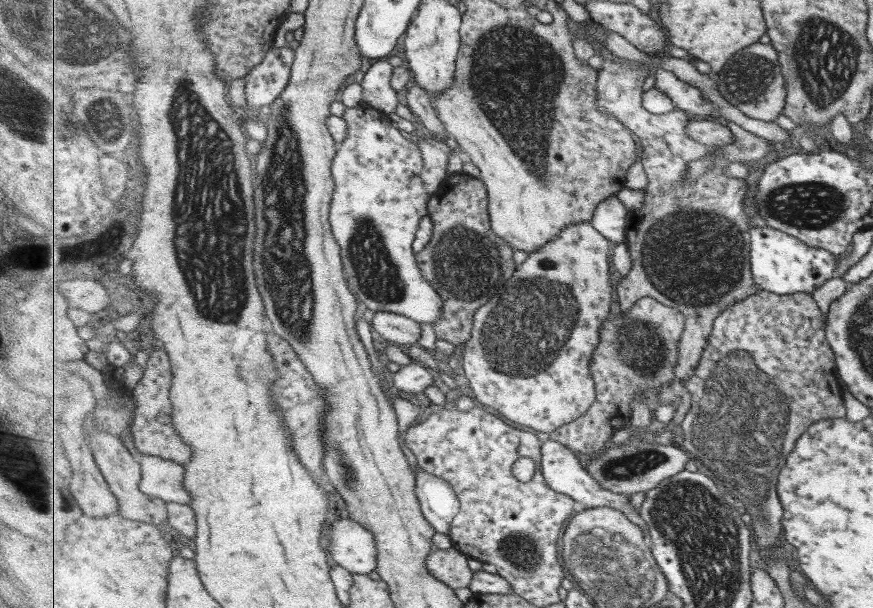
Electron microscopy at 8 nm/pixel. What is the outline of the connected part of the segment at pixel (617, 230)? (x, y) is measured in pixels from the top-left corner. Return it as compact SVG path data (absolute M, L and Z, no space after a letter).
M614 195L599 205L591 221L594 227L612 242L626 243L628 218L628 208L619 201L619 196Z

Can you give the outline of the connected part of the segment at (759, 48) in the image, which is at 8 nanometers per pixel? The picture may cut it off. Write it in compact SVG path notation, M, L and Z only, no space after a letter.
M761 42L744 49L733 56L718 74L718 90L727 102L746 116L773 122L779 118L779 114L783 114L788 97L786 78L779 64L778 52L772 44Z

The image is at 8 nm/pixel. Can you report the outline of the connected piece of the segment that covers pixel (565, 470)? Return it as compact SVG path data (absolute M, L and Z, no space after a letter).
M549 439L542 444L542 457L540 471L543 471L543 477L546 478L547 485L550 485L551 488L557 492L568 494L579 505L584 505L586 509L611 507L623 511L635 524L644 528L648 539L651 538L651 533L649 533L644 517L640 515L639 510L633 509L629 505L629 496L626 494L615 494L599 485L584 468L584 460L577 456L575 452L569 450L567 446Z

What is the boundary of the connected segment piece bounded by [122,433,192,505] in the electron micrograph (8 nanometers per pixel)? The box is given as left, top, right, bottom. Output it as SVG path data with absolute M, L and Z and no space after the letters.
M128 433L122 442L141 464L140 489L150 497L160 498L167 503L189 505L192 498L190 492L184 487L185 466L171 460L164 460L160 456L140 454L134 447L133 437Z

